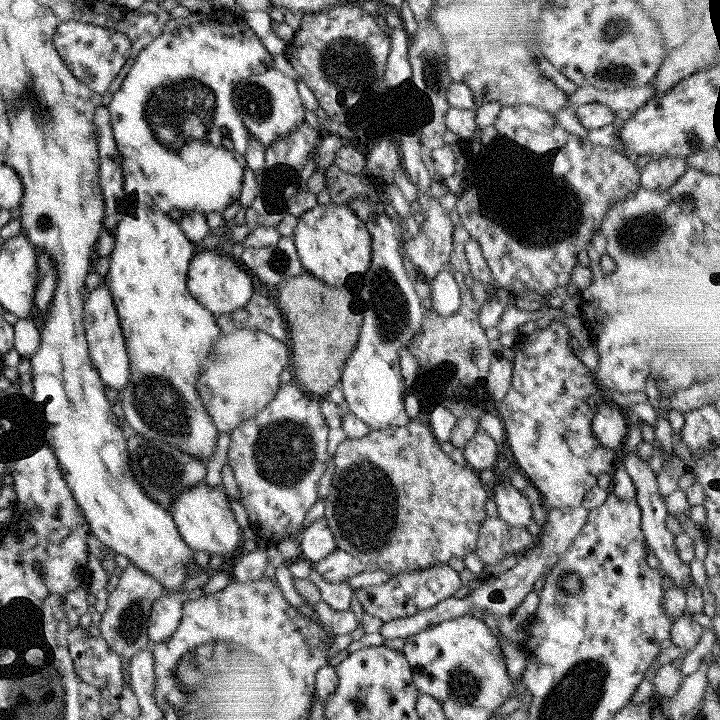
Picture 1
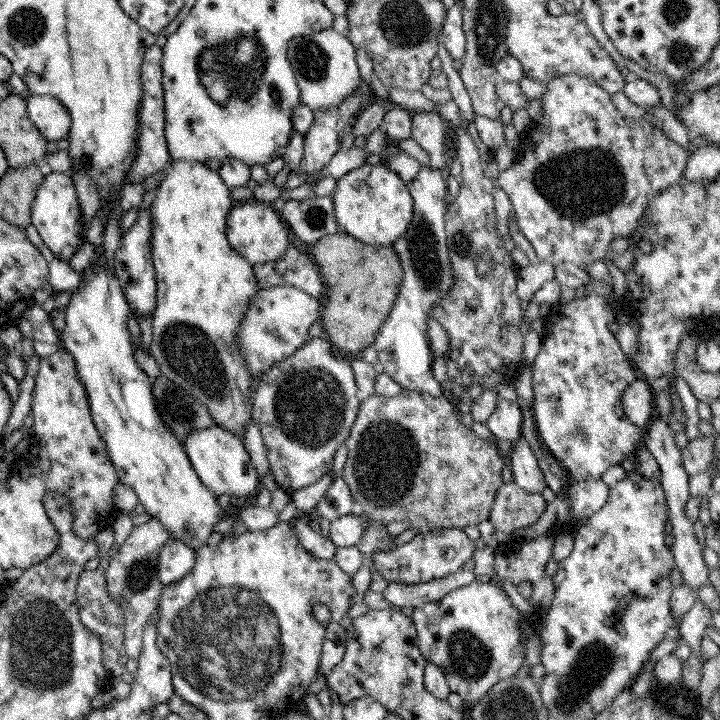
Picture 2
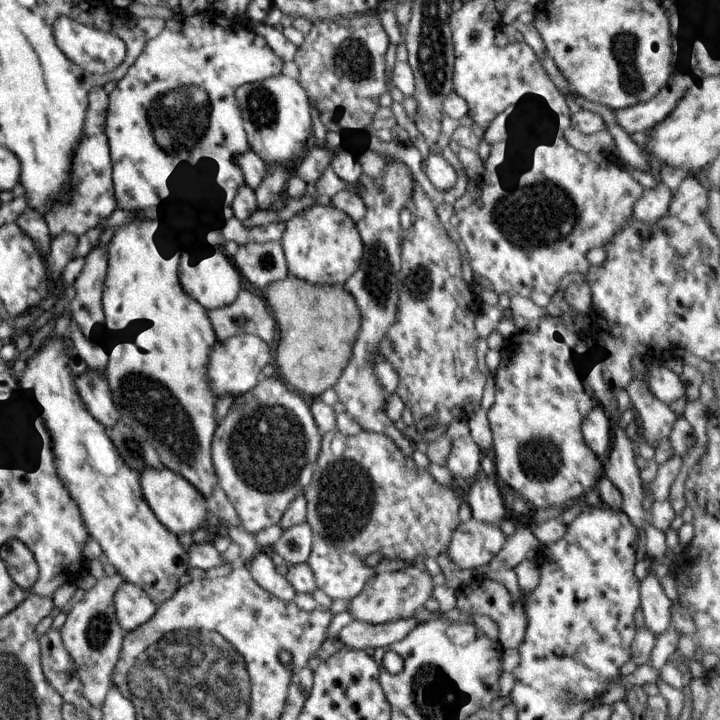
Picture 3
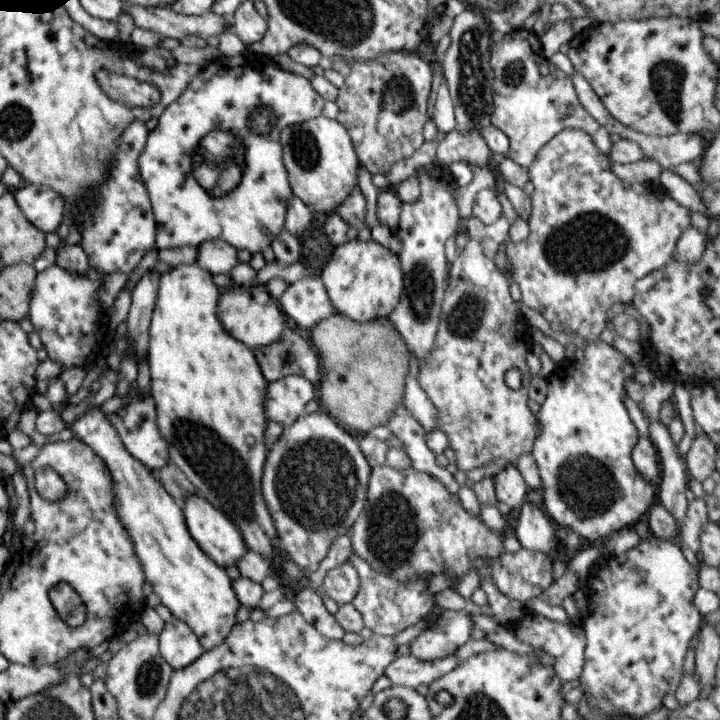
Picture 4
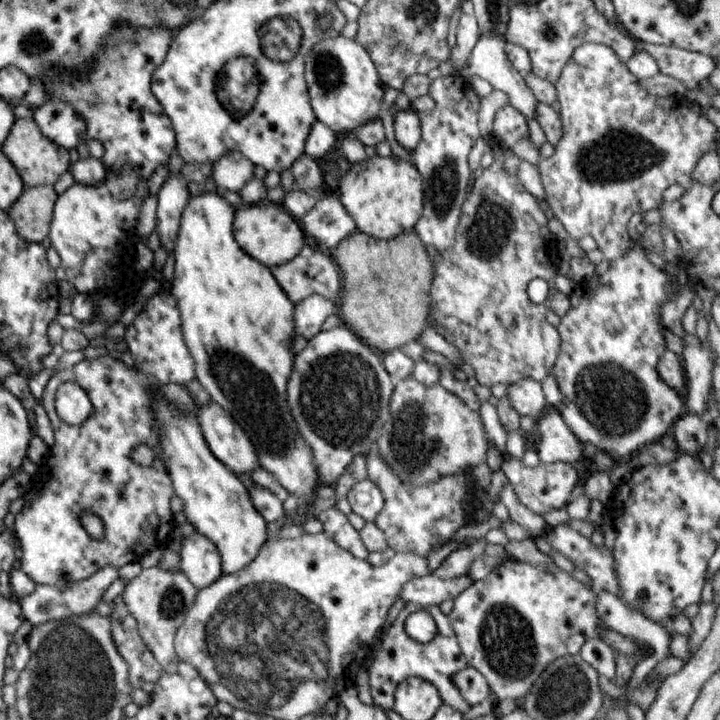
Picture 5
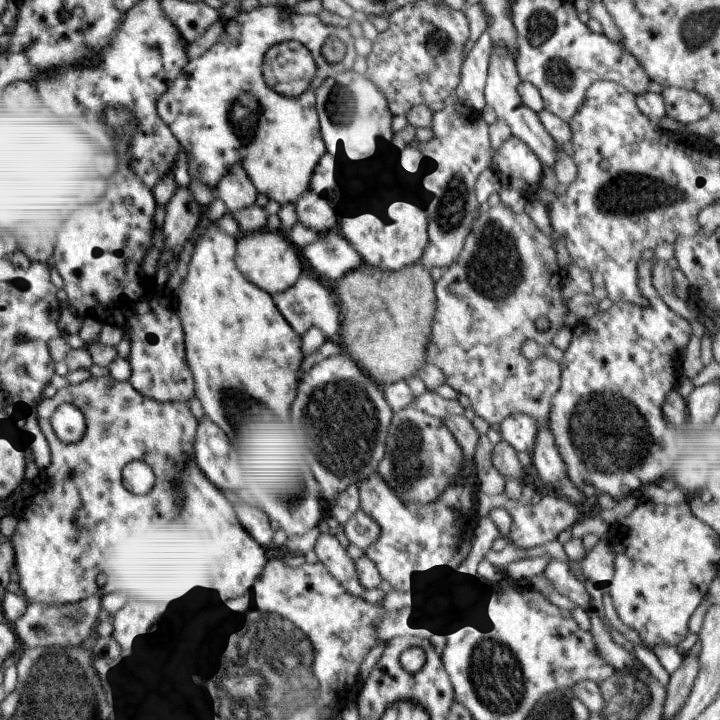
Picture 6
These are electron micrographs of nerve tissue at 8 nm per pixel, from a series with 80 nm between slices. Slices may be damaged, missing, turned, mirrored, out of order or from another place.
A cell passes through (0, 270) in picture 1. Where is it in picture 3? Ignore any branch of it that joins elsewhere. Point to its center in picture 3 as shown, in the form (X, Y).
(16, 266)

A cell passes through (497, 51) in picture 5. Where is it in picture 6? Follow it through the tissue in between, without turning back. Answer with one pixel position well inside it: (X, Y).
(501, 92)

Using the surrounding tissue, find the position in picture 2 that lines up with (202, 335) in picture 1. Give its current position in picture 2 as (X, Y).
(233, 284)

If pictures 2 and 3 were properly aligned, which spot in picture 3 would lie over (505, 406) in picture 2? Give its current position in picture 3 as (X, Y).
(459, 443)

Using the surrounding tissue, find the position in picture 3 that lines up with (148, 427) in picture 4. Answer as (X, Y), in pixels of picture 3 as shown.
(105, 386)

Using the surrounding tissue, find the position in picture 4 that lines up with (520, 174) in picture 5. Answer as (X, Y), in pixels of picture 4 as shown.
(502, 259)

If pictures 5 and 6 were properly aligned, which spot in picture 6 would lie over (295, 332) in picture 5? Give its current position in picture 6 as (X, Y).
(292, 359)

